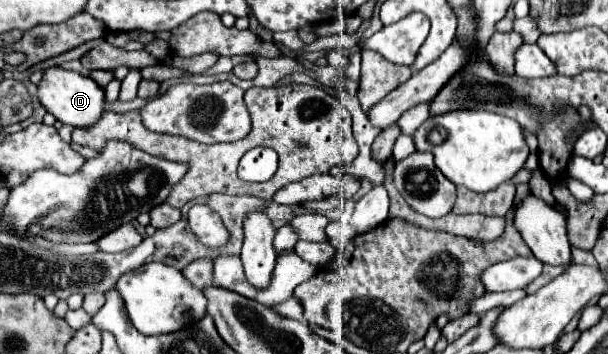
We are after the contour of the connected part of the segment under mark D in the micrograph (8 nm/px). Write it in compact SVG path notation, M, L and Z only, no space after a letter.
M53 67L45 71L43 81L39 83L39 101L61 123L73 127L93 127L93 123L97 123L97 117L105 113L105 91L93 79L61 67Z

